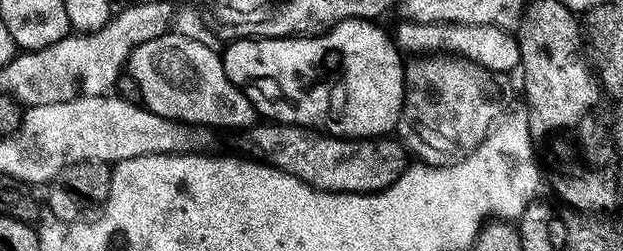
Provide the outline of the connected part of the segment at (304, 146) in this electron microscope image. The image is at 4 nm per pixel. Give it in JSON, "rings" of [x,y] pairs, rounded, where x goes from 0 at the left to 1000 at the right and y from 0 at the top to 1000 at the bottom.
{"rings":[[[429,478],[424,502],[416,494],[398,514],[393,546],[400,578],[409,582],[411,606],[416,610],[411,618],[429,657],[441,661],[446,677],[461,677],[490,733],[504,741],[509,757],[525,757],[530,773],[607,773],[608,761],[629,741],[657,657],[657,614],[645,562],[628,542],[554,550],[533,542],[523,526],[514,530],[506,510],[470,502],[446,478]]]}

